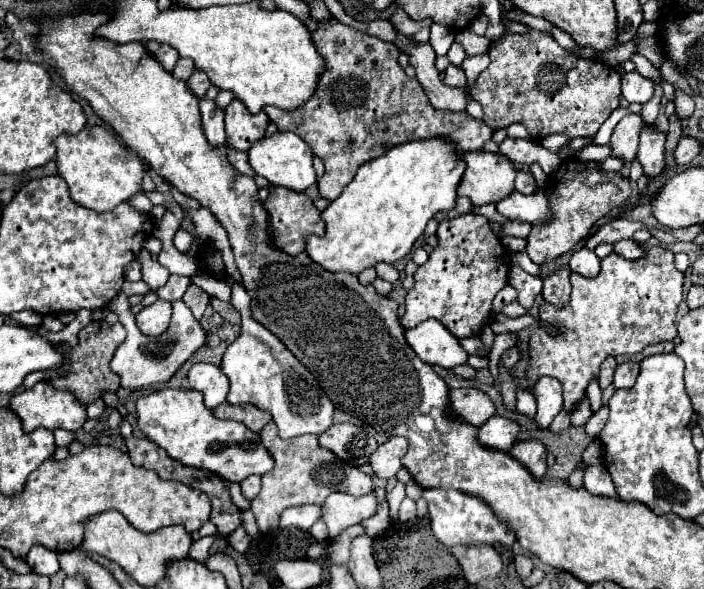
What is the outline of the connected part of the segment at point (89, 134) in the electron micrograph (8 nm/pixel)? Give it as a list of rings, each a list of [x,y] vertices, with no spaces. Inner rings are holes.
[[[85,126],[79,134],[61,134],[55,140],[57,146],[57,170],[65,178],[71,198],[95,212],[113,210],[117,204],[129,200],[141,190],[143,164],[137,156],[131,156],[129,148],[121,144],[103,126]]]

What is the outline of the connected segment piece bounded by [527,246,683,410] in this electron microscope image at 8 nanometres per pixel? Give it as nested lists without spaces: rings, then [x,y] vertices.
[[[649,246],[645,248],[645,256],[639,260],[625,260],[617,256],[615,252],[605,256],[601,260],[601,272],[593,278],[579,276],[571,272],[569,276],[573,292],[571,300],[565,308],[555,308],[551,304],[543,304],[539,318],[543,322],[551,322],[559,328],[559,340],[553,336],[547,336],[543,328],[537,328],[531,334],[531,366],[527,370],[529,376],[529,388],[535,384],[539,376],[551,376],[557,378],[563,384],[563,400],[565,408],[573,410],[575,404],[585,396],[585,388],[593,376],[599,374],[599,366],[607,356],[619,356],[619,354],[637,354],[649,344],[659,342],[673,342],[677,338],[677,326],[675,316],[677,308],[681,304],[681,290],[683,290],[683,272],[679,272],[673,266],[673,252],[661,248],[661,246]]]

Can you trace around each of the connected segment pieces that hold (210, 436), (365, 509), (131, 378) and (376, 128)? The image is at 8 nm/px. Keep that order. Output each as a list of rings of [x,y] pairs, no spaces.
[[[159,390],[137,400],[137,424],[141,432],[167,450],[167,454],[185,466],[217,472],[225,480],[241,482],[251,474],[263,476],[273,470],[275,460],[261,442],[261,436],[251,432],[241,422],[225,422],[213,416],[203,404],[203,394],[197,390]]]
[[[333,492],[321,506],[321,520],[327,524],[329,536],[337,538],[343,534],[345,528],[369,518],[375,512],[375,506],[375,494],[355,498],[343,492]]]
[[[123,292],[119,296],[115,296],[115,300],[111,300],[109,308],[119,314],[119,322],[127,330],[127,338],[117,348],[113,362],[111,362],[113,372],[119,372],[119,376],[121,376],[123,388],[137,390],[137,388],[151,386],[151,384],[157,384],[157,382],[167,382],[207,342],[207,330],[191,314],[191,310],[183,304],[183,300],[173,302],[173,318],[171,318],[169,330],[163,332],[159,338],[151,338],[151,336],[145,336],[145,334],[139,332],[139,328],[135,324],[135,316],[129,312],[127,296]]]
[[[333,20],[333,24],[321,24],[319,30],[313,32],[313,42],[319,54],[327,60],[327,68],[319,80],[319,88],[311,98],[311,102],[307,102],[305,108],[299,108],[299,112],[283,112],[275,106],[267,106],[265,112],[281,132],[293,132],[301,136],[311,146],[313,156],[319,156],[323,160],[325,174],[317,182],[323,198],[335,200],[343,192],[343,188],[355,178],[361,164],[377,156],[383,156],[383,152],[387,152],[387,148],[393,148],[395,144],[405,144],[411,140],[421,140],[431,136],[443,136],[453,140],[461,152],[471,152],[471,150],[483,150],[485,142],[493,136],[493,130],[483,120],[475,120],[467,112],[449,112],[433,108],[419,80],[409,78],[405,70],[399,66],[401,52],[395,44],[381,42],[375,36],[357,32],[337,20]]]

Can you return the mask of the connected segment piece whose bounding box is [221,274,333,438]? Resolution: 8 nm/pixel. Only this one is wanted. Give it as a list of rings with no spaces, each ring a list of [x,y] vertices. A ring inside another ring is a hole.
[[[229,274],[223,280],[231,286],[231,304],[241,310],[241,334],[239,338],[225,350],[221,370],[231,380],[231,390],[227,402],[231,404],[255,404],[267,412],[271,412],[273,422],[279,428],[281,438],[293,438],[301,434],[323,434],[333,424],[333,404],[327,400],[319,382],[287,352],[283,342],[277,336],[271,336],[267,328],[259,326],[251,320],[249,296],[239,282],[235,282]]]

